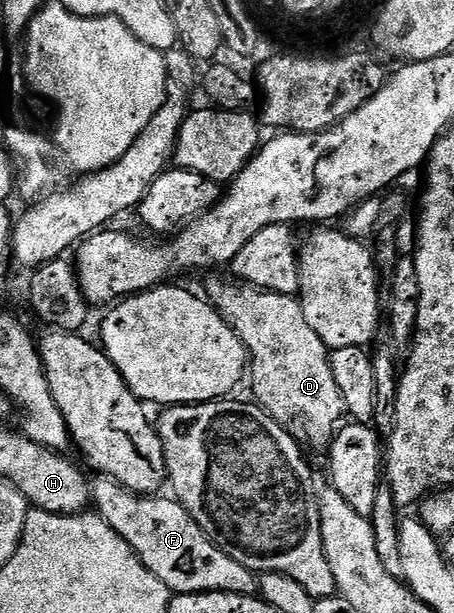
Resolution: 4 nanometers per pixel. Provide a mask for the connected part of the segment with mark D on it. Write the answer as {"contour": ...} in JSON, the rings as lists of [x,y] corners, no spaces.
{"contour":[[[222,277],[208,278],[205,296],[222,316],[222,320],[234,328],[235,335],[242,340],[242,346],[246,348],[248,385],[250,381],[251,387],[254,388],[254,397],[259,401],[255,402],[291,433],[301,434],[302,429],[307,446],[315,445],[316,448],[325,450],[334,441],[340,422],[347,416],[340,387],[336,387],[336,379],[332,379],[330,353],[326,344],[320,339],[320,335],[316,335],[316,331],[312,331],[312,327],[308,327],[308,319],[304,319],[302,302],[297,296],[280,295],[267,289],[257,289],[255,285],[230,281],[225,281]]]}

